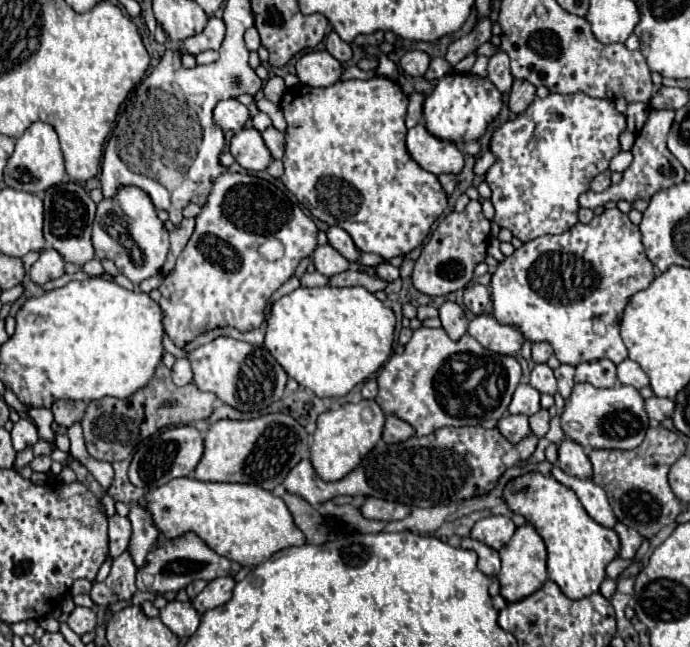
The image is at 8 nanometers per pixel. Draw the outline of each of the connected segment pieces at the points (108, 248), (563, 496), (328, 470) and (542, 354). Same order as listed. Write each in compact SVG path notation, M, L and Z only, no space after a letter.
M122 186L112 198L104 198L98 204L92 242L100 260L112 260L120 274L130 278L134 284L160 272L168 254L168 230L156 216L150 196L138 186Z
M526 472L518 478L512 478L504 486L502 498L510 512L520 512L544 540L548 552L548 576L568 598L580 600L582 596L598 592L602 580L606 578L608 562L618 556L620 540L614 530L600 526L588 516L574 490L560 484L552 476Z
M374 400L344 404L338 410L328 410L320 414L316 420L316 432L312 436L310 446L310 460L314 470L326 482L342 480L376 446L376 442L382 436L382 430L384 430L384 412Z
M534 342L532 344L532 360L546 362L552 356L552 346L548 342Z

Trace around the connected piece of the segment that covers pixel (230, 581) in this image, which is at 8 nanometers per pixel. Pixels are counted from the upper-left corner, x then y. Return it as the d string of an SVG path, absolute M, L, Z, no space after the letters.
M224 576L224 578L214 578L206 584L206 588L194 598L194 608L198 610L198 614L204 614L210 608L222 606L232 598L232 590L234 590L234 578Z

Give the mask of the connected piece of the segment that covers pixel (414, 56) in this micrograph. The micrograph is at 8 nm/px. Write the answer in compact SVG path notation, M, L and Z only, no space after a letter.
M420 50L406 52L400 60L400 68L410 76L424 76L428 70L428 64L430 64L430 56Z

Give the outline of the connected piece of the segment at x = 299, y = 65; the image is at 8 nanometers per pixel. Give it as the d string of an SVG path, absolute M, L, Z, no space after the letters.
M326 50L308 52L296 62L296 76L306 86L326 88L340 80L342 64Z

